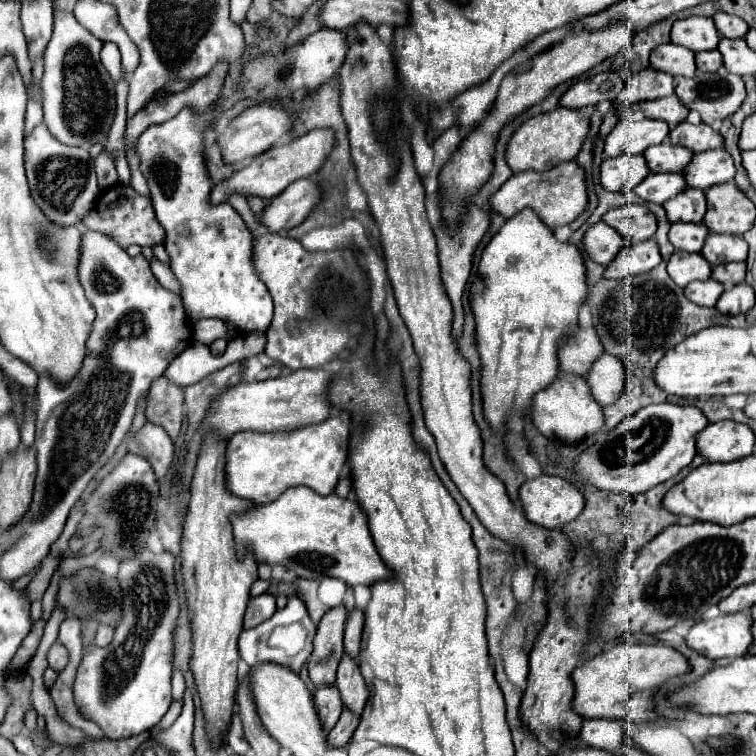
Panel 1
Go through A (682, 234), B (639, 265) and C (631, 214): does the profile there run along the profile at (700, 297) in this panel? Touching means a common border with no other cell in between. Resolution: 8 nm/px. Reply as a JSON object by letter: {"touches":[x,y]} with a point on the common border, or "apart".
{"A":"apart","B":"apart","C":"apart"}

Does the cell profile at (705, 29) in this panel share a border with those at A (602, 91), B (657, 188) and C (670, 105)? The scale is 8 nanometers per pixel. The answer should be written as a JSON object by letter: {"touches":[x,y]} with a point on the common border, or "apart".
{"A":"apart","B":"apart","C":"apart"}

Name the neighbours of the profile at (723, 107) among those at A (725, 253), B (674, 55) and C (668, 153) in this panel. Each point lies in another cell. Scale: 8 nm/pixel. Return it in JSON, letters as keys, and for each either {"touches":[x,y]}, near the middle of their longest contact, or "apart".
{"A":"apart","B":{"touches":[686,76]},"C":"apart"}

